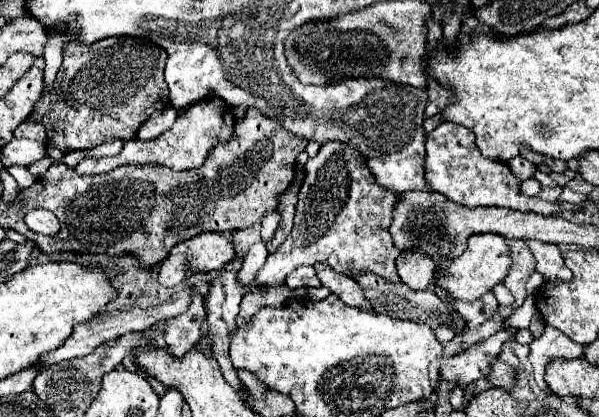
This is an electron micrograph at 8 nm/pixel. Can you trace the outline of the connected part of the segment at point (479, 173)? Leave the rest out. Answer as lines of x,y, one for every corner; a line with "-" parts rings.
442,123
426,139
426,181
428,185
446,195
448,199
466,207
510,207
518,211
534,211
540,215
550,215
554,205
540,201
538,197
526,197
520,191
520,179
512,175
506,163
486,159
476,143
474,133
456,123

